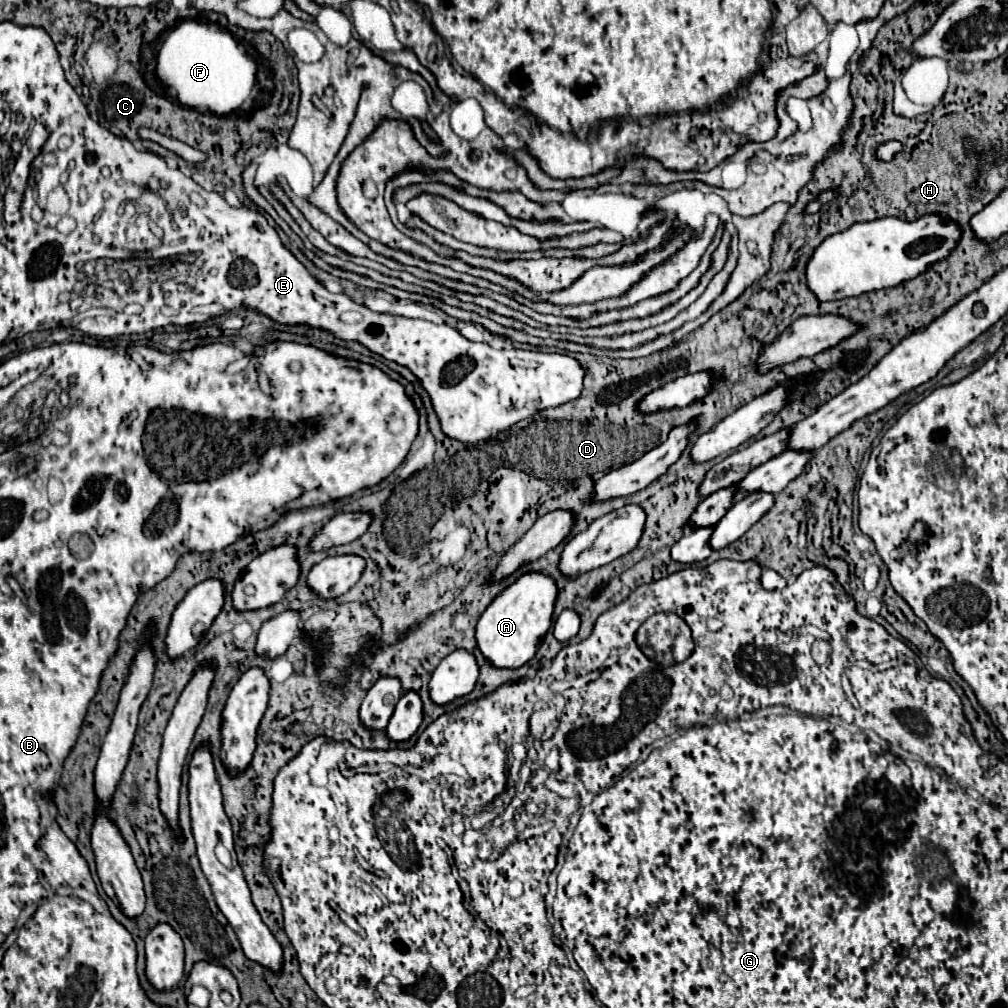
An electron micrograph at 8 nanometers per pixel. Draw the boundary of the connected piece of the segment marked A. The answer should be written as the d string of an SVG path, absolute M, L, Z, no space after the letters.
M529 571L523 573L505 587L483 611L479 623L477 623L477 643L481 653L495 665L503 669L517 669L529 659L533 659L535 651L539 649L545 633L551 627L551 617L553 617L553 607L557 601L557 585L555 579Z

